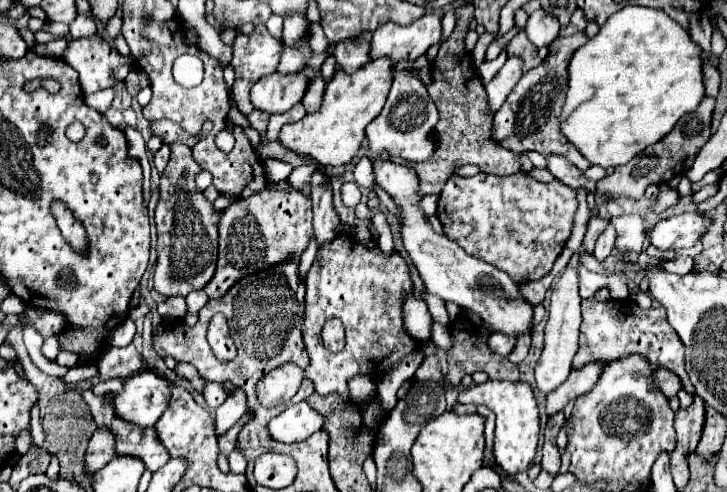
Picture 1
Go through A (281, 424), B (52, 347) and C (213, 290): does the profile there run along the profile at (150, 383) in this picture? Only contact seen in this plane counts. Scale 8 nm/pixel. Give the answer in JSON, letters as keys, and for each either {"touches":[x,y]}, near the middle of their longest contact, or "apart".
{"A":"apart","B":"apart","C":"apart"}

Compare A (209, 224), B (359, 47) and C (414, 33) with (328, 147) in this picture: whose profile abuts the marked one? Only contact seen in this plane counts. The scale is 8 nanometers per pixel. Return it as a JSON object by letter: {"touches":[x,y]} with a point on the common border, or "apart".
{"A":"apart","B":{"touches":[355,71]},"C":{"touches":[384,57]}}

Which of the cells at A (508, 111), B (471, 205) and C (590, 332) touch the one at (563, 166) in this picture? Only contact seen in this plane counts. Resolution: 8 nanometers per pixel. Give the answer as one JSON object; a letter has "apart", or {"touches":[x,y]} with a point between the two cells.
{"A":{"touches":[566,159]},"B":{"touches":[565,184]},"C":"apart"}

